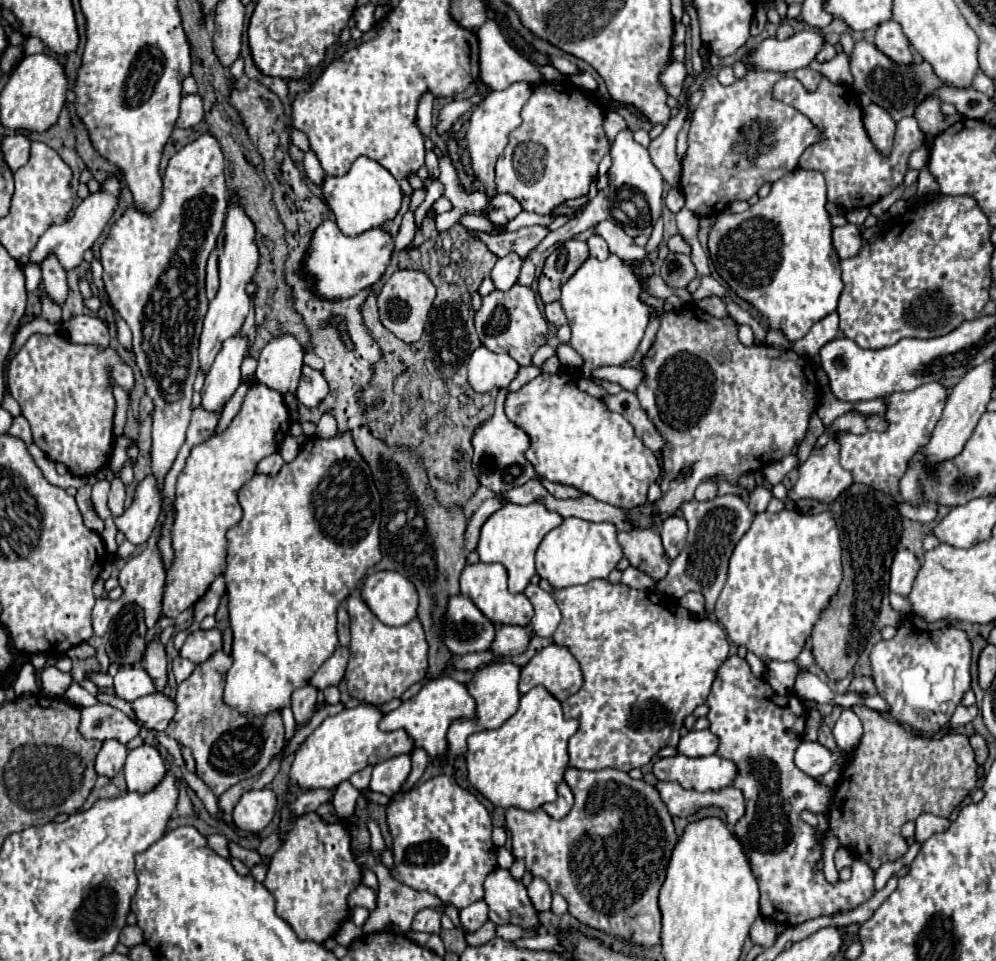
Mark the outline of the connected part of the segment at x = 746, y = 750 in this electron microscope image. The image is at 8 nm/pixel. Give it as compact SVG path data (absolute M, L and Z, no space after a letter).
M734 654L727 658L722 668L718 670L718 678L712 686L706 706L710 708L706 716L710 720L710 732L720 738L720 746L716 754L704 756L704 758L688 758L682 754L660 758L654 762L652 774L658 780L674 780L686 790L720 790L728 786L732 780L734 780L732 786L742 790L746 798L746 814L734 826L734 834L742 840L744 852L750 858L752 872L760 886L760 914L766 918L772 918L774 922L782 922L784 926L796 926L816 916L832 916L838 912L852 910L864 904L866 900L870 900L874 896L874 872L870 870L866 862L854 862L852 878L848 882L838 882L838 884L826 882L822 872L812 872L812 866L816 860L820 860L822 852L820 852L818 840L814 838L814 828L808 826L800 818L800 812L804 808L812 810L814 814L828 810L832 790L820 786L812 778L820 778L822 774L826 774L830 766L834 764L834 756L822 744L804 740L804 730L806 730L804 702L796 694L780 696L766 678L754 676L746 658L742 659L738 654Z

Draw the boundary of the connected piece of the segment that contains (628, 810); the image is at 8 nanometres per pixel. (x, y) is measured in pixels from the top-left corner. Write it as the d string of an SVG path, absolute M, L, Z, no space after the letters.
M568 768L564 780L572 788L576 802L568 816L564 816L562 820L534 822L536 818L544 818L542 810L506 810L506 828L512 834L514 858L522 858L526 862L526 868L534 876L544 878L550 884L552 892L562 894L568 900L568 912L580 922L614 936L622 936L624 940L632 940L636 944L658 944L662 930L658 892L664 884L666 874L662 872L662 860L666 868L678 840L672 816L660 800L660 794L644 780L632 780L626 772L614 768L604 768L598 772Z

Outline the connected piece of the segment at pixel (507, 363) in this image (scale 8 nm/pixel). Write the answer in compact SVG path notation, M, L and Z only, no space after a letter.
M480 346L468 360L468 381L476 392L506 388L514 380L518 368L518 362L510 354L496 354Z

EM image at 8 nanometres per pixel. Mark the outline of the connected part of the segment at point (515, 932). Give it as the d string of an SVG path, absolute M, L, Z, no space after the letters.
M508 924L508 926L498 926L496 928L496 936L500 936L500 938L504 938L504 940L518 940L518 938L522 938L522 936L532 936L534 932L526 932L526 930L522 930L520 926L512 926L512 924Z

